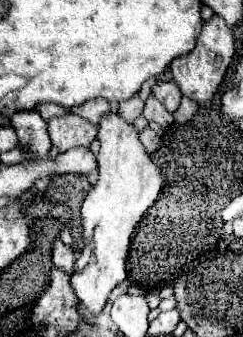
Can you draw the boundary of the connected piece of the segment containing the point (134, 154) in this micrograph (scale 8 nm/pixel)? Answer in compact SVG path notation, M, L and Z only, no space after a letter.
M116 111L102 117L98 141L100 175L80 207L84 249L76 259L72 277L72 287L78 301L92 315L102 313L112 289L126 279L126 255L130 237L146 209L158 199L162 187L160 169L152 163L150 155L146 155L142 143L138 141L138 131L134 129L134 125L120 119Z

